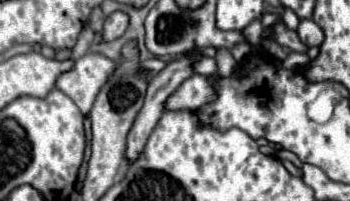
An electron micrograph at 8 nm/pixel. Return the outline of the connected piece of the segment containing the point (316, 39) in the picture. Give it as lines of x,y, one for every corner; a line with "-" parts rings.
301,20
297,34
305,46
321,46
323,30
313,20

